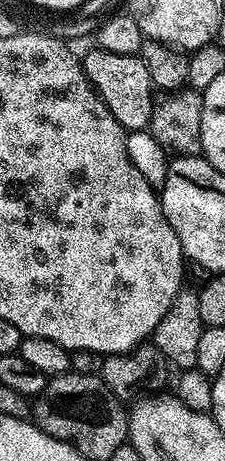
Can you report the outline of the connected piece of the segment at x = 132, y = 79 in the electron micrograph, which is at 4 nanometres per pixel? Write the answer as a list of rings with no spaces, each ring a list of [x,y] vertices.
[[[92,50],[83,55],[83,66],[85,76],[97,90],[97,95],[107,105],[107,109],[111,109],[115,121],[119,121],[119,125],[124,127],[126,132],[146,130],[153,116],[155,88],[141,55]]]

